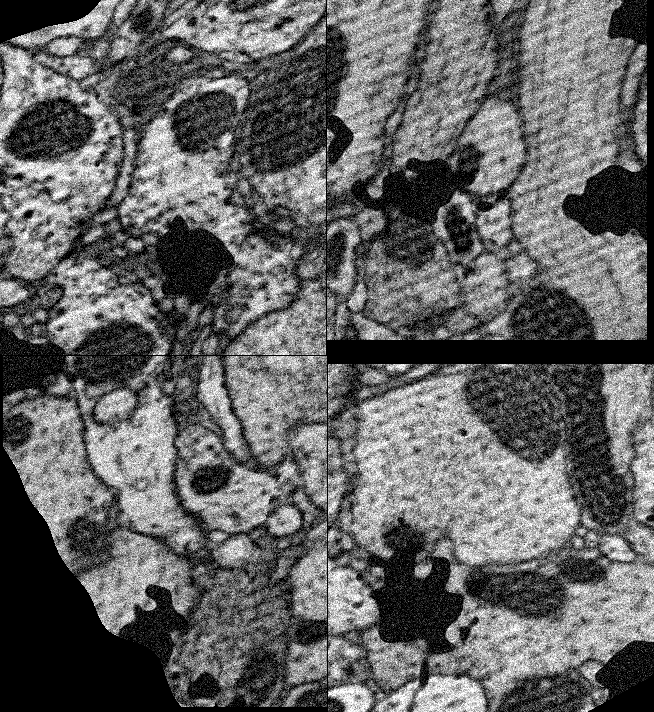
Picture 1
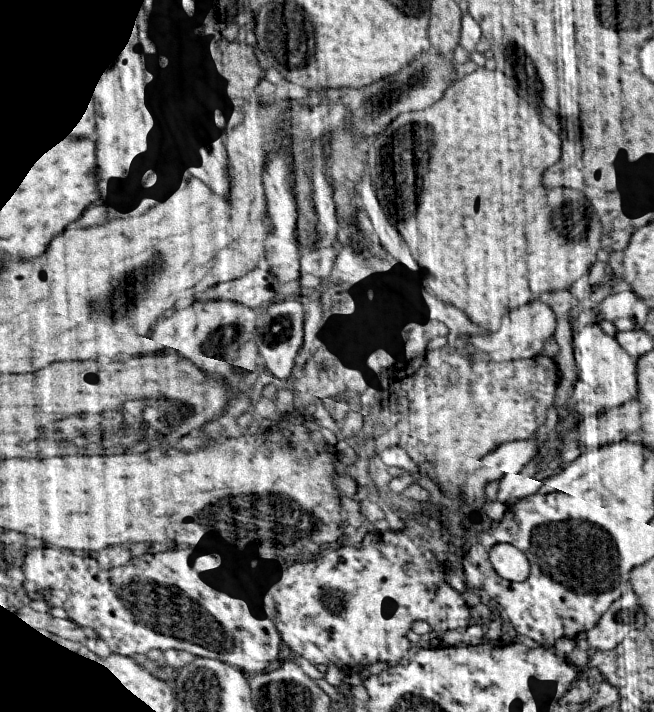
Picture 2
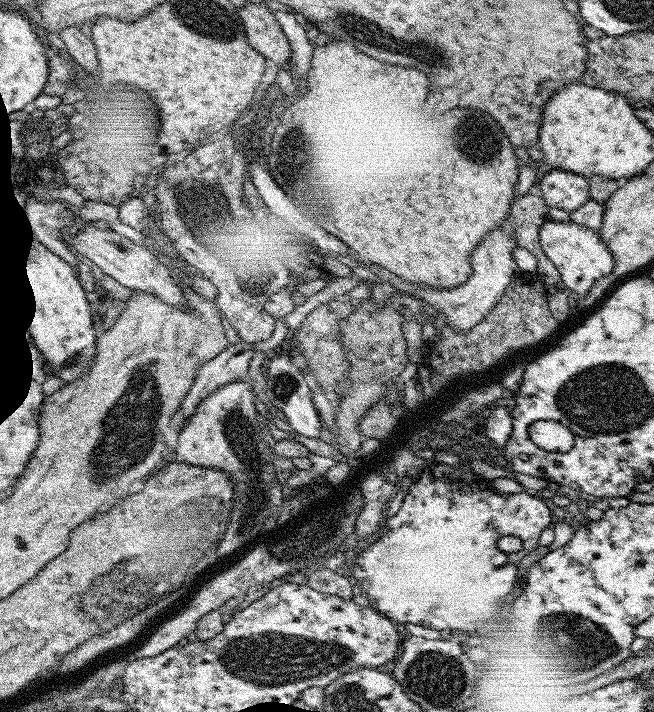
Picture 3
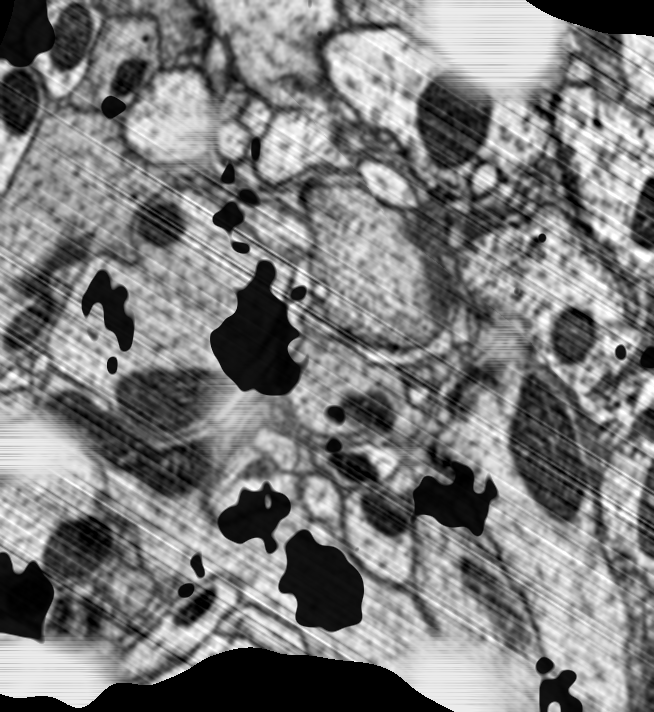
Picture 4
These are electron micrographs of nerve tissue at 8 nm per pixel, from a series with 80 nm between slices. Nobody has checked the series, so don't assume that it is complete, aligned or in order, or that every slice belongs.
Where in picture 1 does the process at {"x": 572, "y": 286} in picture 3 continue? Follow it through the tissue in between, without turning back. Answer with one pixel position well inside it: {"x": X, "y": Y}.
{"x": 227, "y": 496}

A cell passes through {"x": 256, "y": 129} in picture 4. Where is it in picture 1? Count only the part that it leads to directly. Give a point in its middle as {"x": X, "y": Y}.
{"x": 237, "y": 552}

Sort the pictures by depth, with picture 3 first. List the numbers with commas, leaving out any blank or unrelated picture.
3, 2, 4, 1

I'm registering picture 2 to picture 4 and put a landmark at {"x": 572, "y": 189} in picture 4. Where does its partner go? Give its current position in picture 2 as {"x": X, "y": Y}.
{"x": 472, "y": 643}

